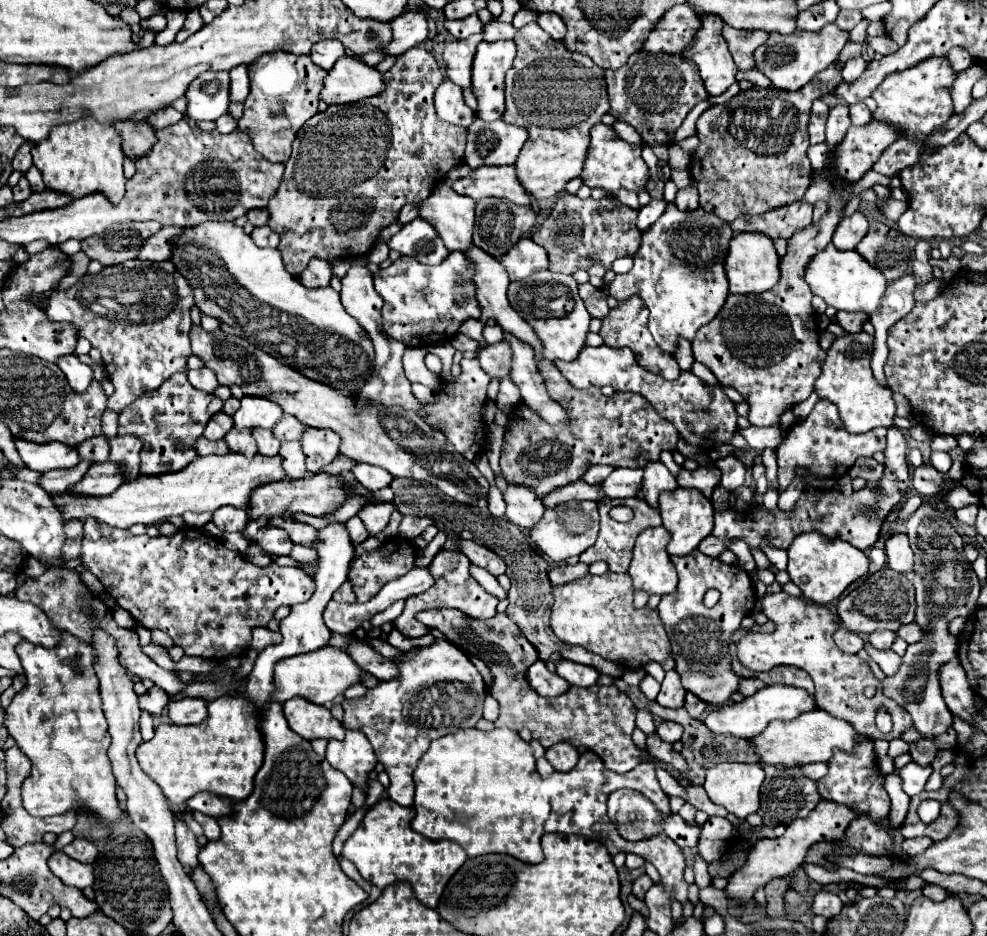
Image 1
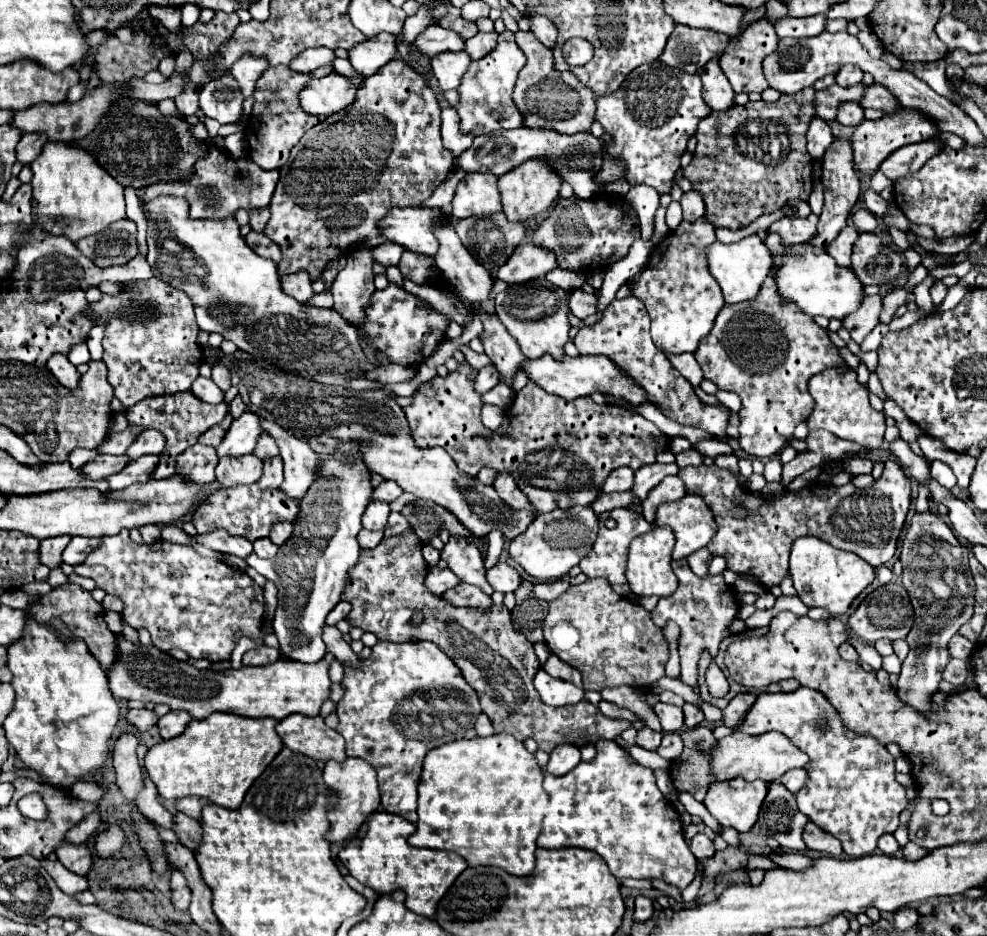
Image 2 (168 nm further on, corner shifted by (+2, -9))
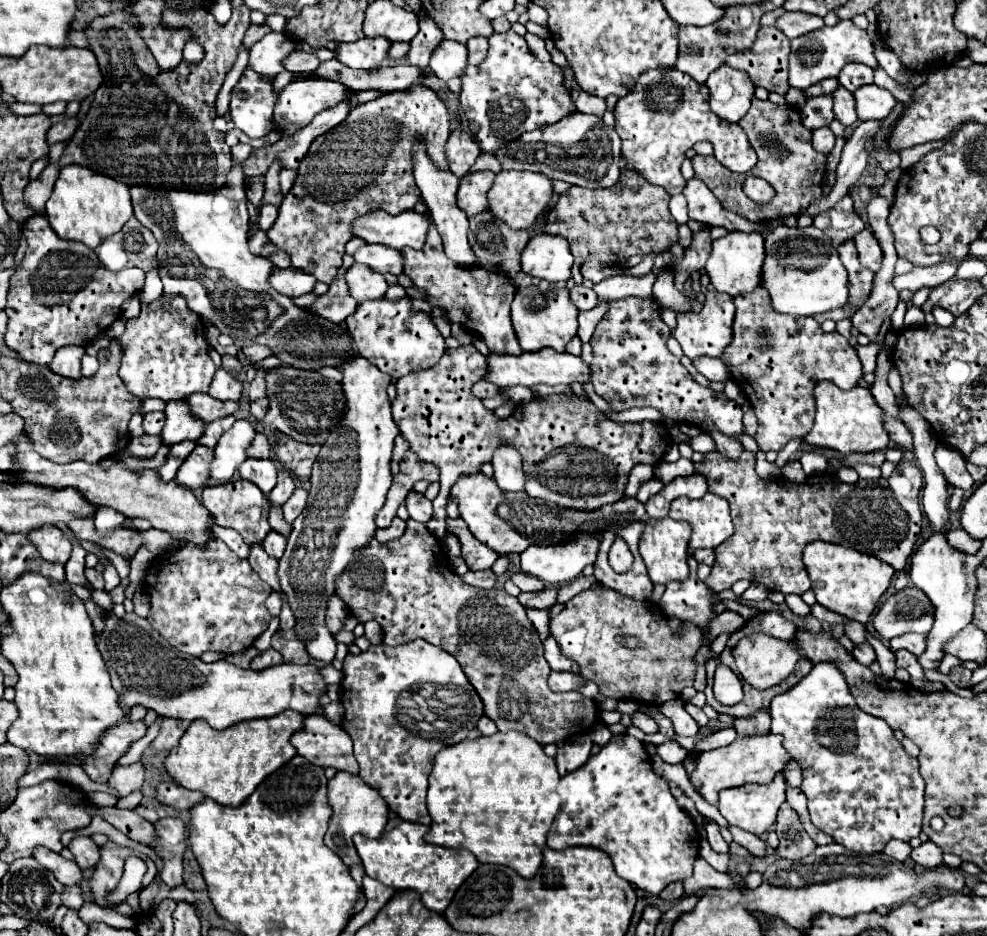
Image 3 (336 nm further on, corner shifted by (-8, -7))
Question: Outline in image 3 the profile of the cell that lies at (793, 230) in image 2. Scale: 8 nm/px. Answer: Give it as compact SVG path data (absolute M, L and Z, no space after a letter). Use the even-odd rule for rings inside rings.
M850 195L838 201L830 211L816 215L812 225L822 229L828 237L832 237L834 247L842 245L846 239L852 239L856 233L860 233L866 227L864 221L856 215Z

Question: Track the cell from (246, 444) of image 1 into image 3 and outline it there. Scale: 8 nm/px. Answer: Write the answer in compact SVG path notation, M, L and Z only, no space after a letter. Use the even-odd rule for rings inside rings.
M246 459L238 471L242 479L258 485L264 495L276 485L276 463L272 459Z

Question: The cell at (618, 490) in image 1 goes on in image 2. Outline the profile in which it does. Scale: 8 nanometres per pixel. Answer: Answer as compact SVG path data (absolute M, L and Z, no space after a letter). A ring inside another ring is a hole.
M654 463L654 465L644 465L642 469L636 471L636 481L632 487L632 493L638 499L646 499L646 495L666 477L666 475L678 475L678 465L662 465L662 463Z

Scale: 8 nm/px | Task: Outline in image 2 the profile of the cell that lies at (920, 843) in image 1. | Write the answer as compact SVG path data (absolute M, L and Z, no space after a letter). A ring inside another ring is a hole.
M908 843L908 845L902 849L902 853L904 853L904 859L908 859L908 861L918 861L918 859L926 857L928 849L924 849L924 847L916 845L916 843Z

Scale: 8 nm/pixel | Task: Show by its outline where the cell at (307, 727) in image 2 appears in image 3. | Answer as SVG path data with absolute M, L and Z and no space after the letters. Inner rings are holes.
M308 715L304 727L290 737L298 755L318 767L334 767L336 771L358 773L358 763L352 755L352 739L324 715Z

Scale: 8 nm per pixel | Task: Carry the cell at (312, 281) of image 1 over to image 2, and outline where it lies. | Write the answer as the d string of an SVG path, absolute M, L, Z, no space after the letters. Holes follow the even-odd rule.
M298 271L298 273L292 273L290 277L280 277L280 285L282 285L282 291L290 297L294 297L296 301L304 303L308 301L314 293L312 293L312 281L310 281L310 275L304 273L304 271Z

